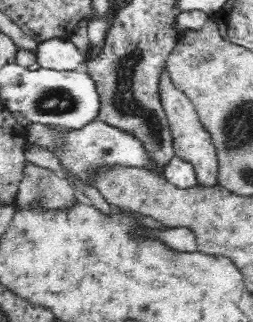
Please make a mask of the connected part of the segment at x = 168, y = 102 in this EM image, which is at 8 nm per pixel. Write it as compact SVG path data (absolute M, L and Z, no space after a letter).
M166 64L158 72L158 104L162 108L163 115L166 116L175 154L194 166L200 185L214 186L217 159L214 149L210 146L210 138L198 122L198 116L196 116L194 105L190 99L186 98L185 94L174 86Z

